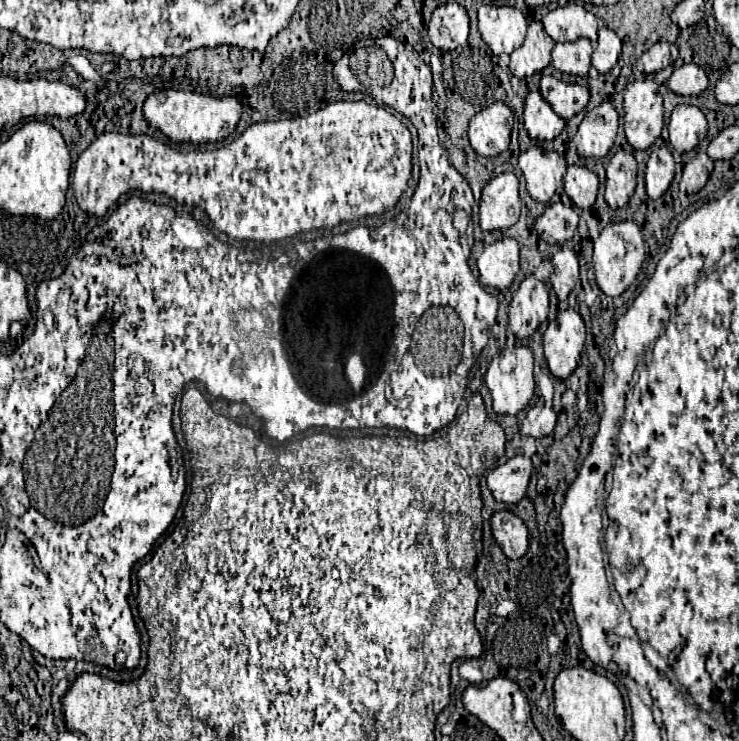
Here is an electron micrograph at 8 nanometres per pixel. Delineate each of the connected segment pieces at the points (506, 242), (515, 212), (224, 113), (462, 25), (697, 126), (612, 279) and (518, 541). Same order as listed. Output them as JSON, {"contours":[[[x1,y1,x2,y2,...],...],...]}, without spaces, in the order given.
{"contours":[[[504,237,486,247,478,257,478,271,480,281,486,287,494,287,498,291,508,289,520,271,518,243,510,237]],[[502,173,482,189,480,199,480,227,484,231,502,231,512,227,520,217,518,177]],[[166,91,166,101,160,103,156,95,148,95,144,101,144,119,162,131,170,141,176,143,208,143,208,141,222,141,234,133,236,123,242,115,242,105,234,97,210,97,194,91]],[[454,1,440,5,428,23,428,37,434,47,454,51,468,39,468,13]],[[678,105,670,117,670,145,678,153,688,153,700,145,708,135,708,123,704,113,692,105]],[[634,221,610,223,602,229,600,237,594,241,594,275,598,287,608,297,622,295,638,277,642,261,644,261,644,237]],[[512,511,492,515,492,533,508,559,520,559,528,549,528,529]]]}

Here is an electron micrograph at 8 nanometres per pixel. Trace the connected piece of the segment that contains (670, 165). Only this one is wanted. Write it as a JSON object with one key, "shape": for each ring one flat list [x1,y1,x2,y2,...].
{"shape":[[666,147,656,149,646,165,646,193,652,201,660,199,674,179,674,159]]}

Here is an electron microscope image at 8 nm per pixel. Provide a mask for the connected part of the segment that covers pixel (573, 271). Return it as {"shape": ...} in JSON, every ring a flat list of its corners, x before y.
{"shape":[[562,247,552,257,552,265,554,265,554,273,550,277,552,289,558,295,558,299,564,301,578,281,578,257,576,257,574,249]]}

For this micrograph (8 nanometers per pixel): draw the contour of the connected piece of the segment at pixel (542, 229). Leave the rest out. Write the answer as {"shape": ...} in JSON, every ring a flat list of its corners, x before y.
{"shape":[[554,203,536,219,534,227,542,241,560,245,574,237,578,227,578,213,572,207]]}

